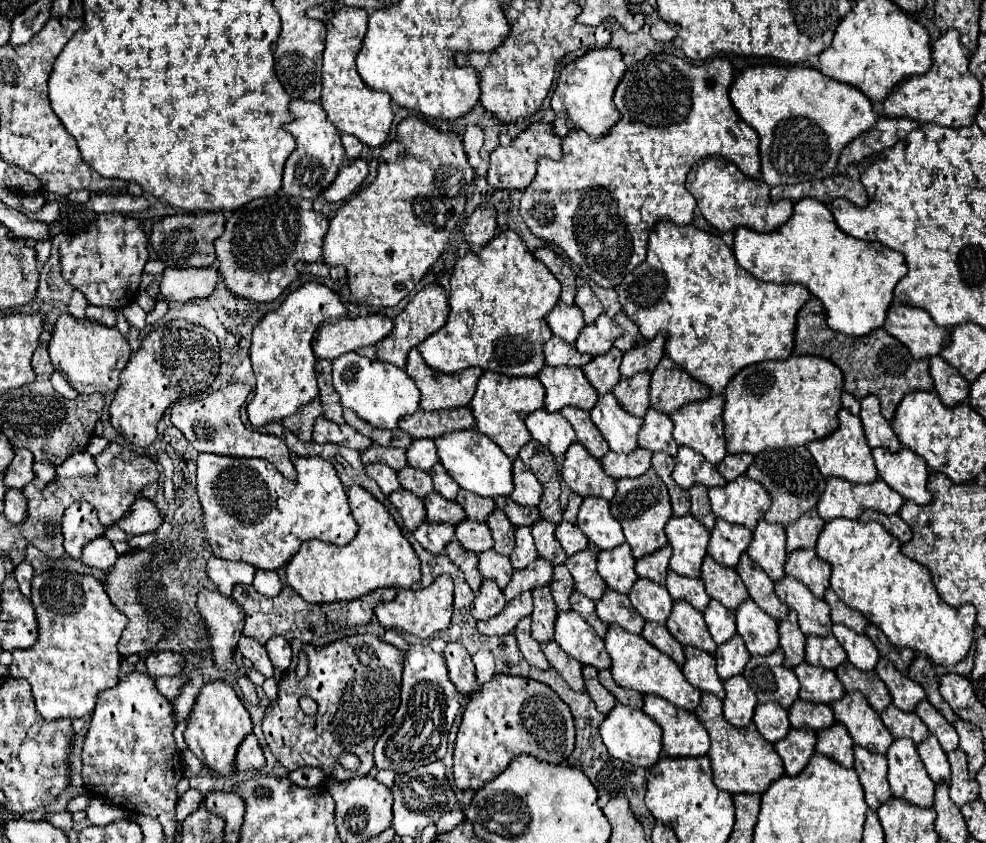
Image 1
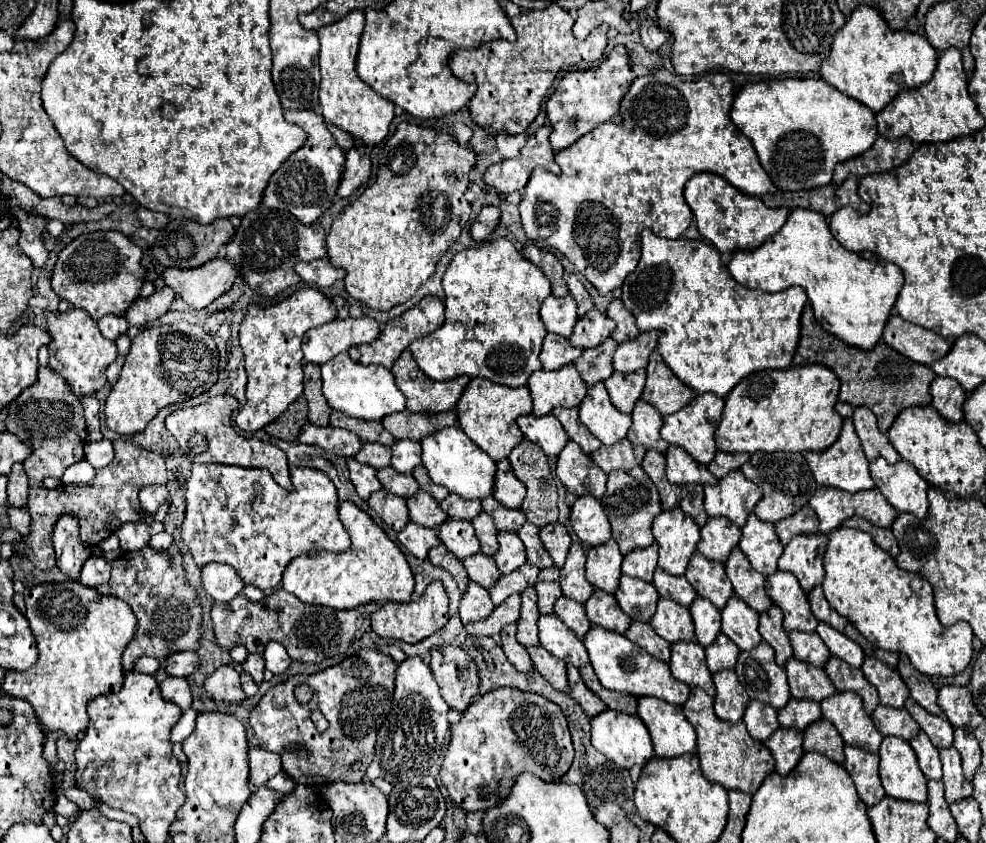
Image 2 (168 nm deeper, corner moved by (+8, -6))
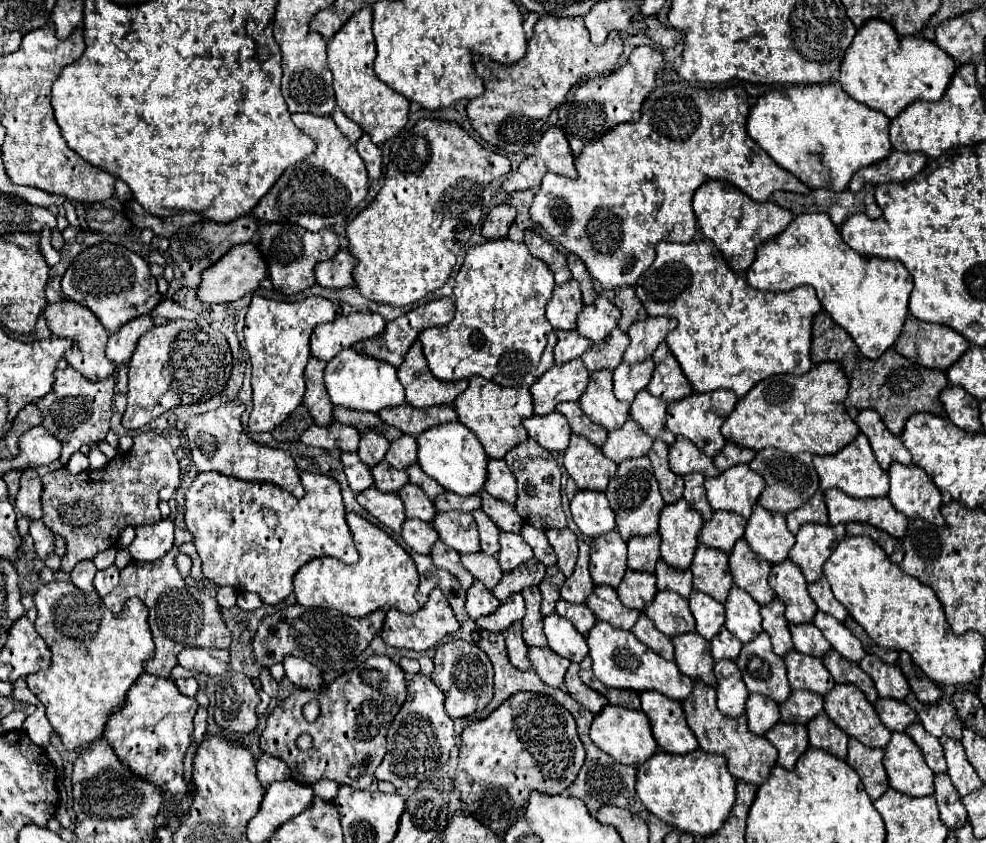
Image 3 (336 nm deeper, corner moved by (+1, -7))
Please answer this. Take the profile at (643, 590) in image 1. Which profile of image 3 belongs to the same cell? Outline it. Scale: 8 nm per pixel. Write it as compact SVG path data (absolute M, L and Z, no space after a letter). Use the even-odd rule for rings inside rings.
M627 569L621 585L617 587L617 595L619 595L619 599L621 599L621 603L625 607L637 609L637 611L645 611L645 607L657 595L655 575Z

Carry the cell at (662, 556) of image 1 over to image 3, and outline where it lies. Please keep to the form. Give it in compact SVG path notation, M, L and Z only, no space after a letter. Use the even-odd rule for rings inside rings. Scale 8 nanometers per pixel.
M653 533L649 537L633 537L627 543L627 547L629 547L627 567L633 569L633 571L653 573L657 561L661 559L659 545L661 545L661 539L659 539L657 533Z

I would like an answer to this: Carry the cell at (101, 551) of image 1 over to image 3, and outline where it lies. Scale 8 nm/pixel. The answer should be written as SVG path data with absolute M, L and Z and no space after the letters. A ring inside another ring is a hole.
M115 565L97 571L95 579L93 579L93 585L101 597L109 595L117 587L117 583L119 583L119 569Z

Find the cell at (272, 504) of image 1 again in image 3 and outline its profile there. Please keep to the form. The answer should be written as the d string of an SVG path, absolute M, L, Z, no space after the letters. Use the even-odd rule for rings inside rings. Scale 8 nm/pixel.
M199 473L185 495L185 523L203 561L203 575L217 587L231 585L237 591L253 591L263 603L277 605L293 591L293 575L301 565L315 557L335 557L347 565L359 561L351 531L345 521L345 507L339 483L319 473L301 473L305 497L297 499L273 483L241 481L223 473Z

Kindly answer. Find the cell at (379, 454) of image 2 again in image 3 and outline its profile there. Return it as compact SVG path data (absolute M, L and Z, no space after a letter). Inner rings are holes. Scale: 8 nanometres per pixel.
M367 431L367 433L361 433L357 455L365 465L375 467L385 457L387 449L389 449L389 441L383 435L379 435L377 431Z

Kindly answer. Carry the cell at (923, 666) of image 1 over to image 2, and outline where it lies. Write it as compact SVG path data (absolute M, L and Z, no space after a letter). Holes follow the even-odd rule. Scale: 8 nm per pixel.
M900 654L898 672L900 672L902 680L906 682L906 686L910 688L910 698L914 702L918 702L930 714L942 714L942 710L936 702L938 692L932 686L932 680L926 678L924 674L918 674L918 670L914 670L914 666L910 666L910 658L906 658L906 654Z

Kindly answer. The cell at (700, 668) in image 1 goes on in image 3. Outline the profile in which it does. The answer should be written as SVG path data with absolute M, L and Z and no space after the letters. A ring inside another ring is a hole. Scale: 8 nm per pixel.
M685 633L673 637L675 645L675 663L681 673L691 679L701 679L709 687L715 687L715 673L713 673L713 657L709 651L709 641L699 637L699 633Z

